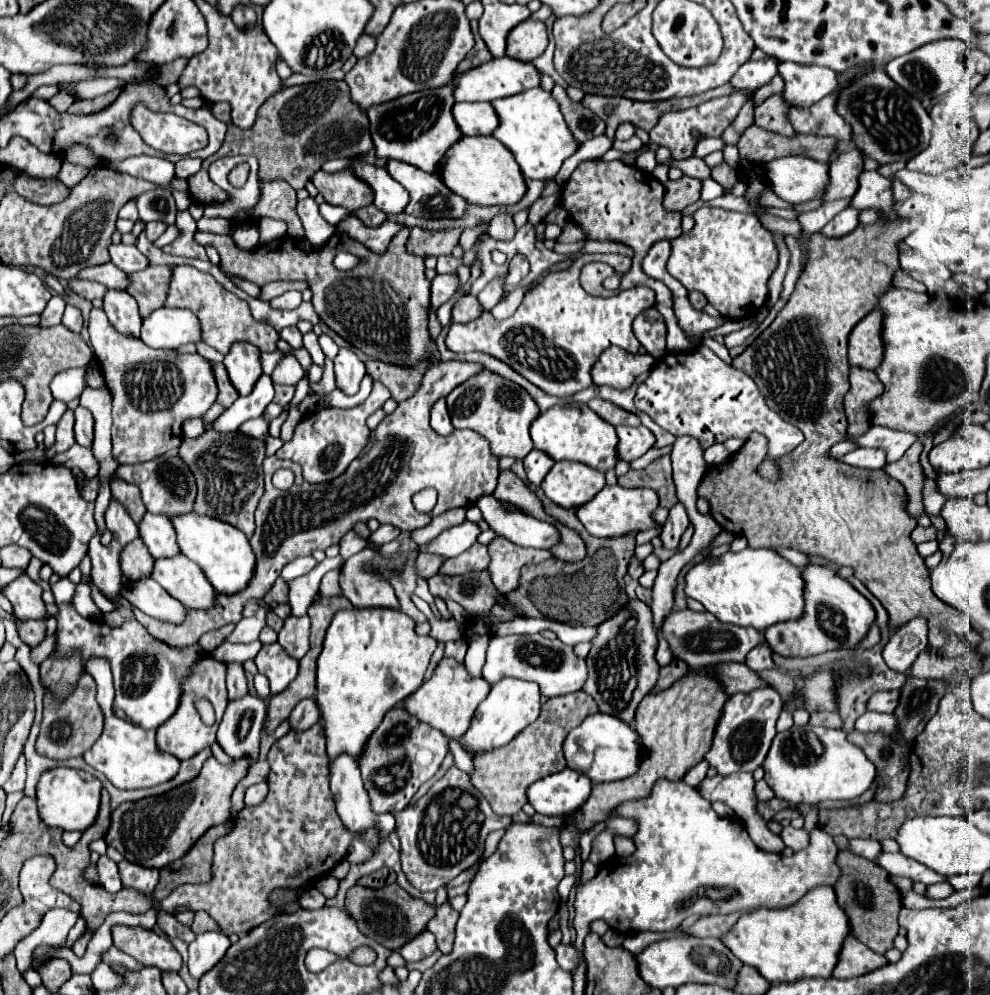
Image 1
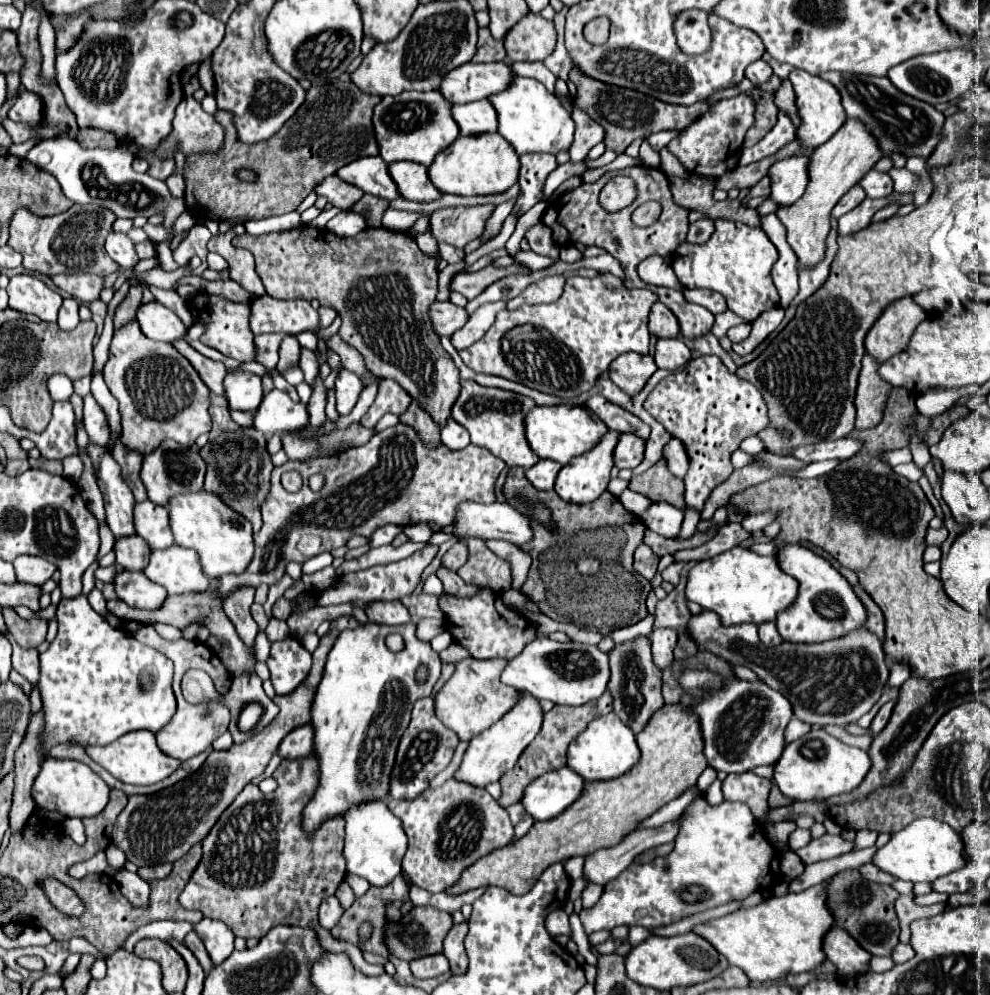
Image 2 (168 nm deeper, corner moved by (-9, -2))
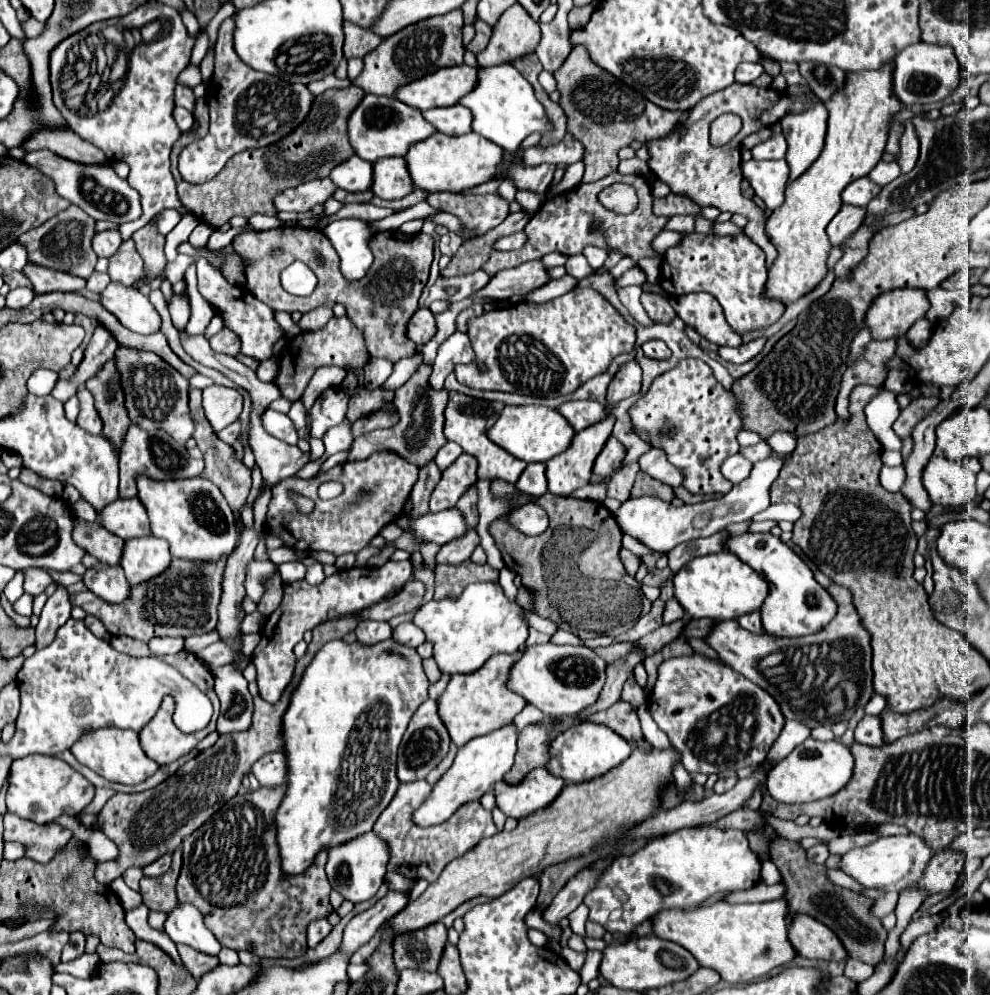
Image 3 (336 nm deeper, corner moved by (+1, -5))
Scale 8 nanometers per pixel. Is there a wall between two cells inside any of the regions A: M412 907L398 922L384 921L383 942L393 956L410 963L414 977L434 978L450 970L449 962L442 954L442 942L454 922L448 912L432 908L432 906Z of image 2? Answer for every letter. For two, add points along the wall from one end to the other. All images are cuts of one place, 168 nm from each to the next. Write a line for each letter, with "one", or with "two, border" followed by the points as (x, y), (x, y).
A: two, border (441, 953), (430, 953), (416, 957), (409, 962)

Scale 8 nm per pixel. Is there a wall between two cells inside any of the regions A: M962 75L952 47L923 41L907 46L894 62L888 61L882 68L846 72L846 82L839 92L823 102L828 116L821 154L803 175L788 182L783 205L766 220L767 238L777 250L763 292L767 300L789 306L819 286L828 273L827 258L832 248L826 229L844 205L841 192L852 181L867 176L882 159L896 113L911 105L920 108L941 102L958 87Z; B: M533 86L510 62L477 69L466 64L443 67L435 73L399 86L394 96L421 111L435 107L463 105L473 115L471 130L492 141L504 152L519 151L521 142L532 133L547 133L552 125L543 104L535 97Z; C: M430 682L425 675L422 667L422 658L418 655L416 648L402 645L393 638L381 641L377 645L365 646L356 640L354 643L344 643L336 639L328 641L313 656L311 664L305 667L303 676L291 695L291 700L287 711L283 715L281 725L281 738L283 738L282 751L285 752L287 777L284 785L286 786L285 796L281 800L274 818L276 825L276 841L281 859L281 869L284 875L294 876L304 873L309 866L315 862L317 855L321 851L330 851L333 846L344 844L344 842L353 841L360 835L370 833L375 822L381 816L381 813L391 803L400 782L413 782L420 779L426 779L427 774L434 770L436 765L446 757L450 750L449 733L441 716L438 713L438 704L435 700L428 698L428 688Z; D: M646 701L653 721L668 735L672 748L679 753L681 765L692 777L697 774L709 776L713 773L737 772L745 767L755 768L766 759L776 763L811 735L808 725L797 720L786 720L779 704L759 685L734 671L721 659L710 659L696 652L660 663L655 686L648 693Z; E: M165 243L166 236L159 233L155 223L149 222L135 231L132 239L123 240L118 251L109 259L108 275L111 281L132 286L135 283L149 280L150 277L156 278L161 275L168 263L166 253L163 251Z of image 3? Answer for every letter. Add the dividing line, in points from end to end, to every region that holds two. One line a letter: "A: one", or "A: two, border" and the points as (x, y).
A: two, border (894, 62), (891, 70), (891, 89), (906, 106)
B: two, border (478, 69), (474, 86), (459, 102)
C: two, border (427, 697), (410, 717), (397, 748), (396, 776), (400, 781)
D: two, border (786, 720), (777, 738), (768, 750), (768, 758)
E: two, border (131, 240), (135, 243), (136, 251), (140, 255), (145, 266), (145, 272), (149, 277)

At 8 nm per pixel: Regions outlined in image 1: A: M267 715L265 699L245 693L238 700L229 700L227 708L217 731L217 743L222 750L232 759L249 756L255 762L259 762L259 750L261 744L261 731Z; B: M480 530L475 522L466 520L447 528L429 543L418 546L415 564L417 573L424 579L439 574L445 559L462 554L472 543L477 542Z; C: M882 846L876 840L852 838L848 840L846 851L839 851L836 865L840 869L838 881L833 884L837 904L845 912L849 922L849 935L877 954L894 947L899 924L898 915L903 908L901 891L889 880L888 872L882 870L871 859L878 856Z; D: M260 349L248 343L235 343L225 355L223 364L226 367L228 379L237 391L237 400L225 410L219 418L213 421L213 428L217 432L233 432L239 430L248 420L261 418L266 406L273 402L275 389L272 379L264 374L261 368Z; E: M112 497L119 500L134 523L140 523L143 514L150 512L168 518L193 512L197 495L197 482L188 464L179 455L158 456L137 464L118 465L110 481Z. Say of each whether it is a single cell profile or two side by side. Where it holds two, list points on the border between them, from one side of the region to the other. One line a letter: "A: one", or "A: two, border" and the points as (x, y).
A: one
B: two, border (418, 553), (437, 554), (444, 559)
C: two, border (846, 851), (858, 855), (870, 859)
D: two, border (263, 373), (245, 396), (238, 396)
E: two, border (111, 481), (115, 477), (119, 477), (134, 484), (139, 489), (141, 501), (147, 510)

